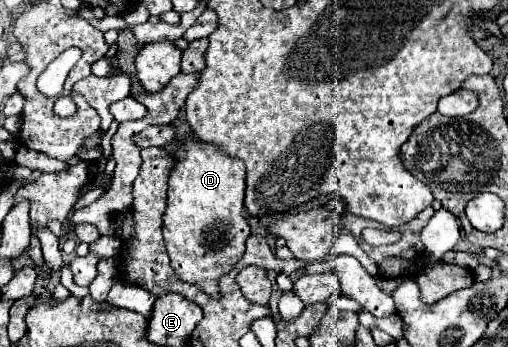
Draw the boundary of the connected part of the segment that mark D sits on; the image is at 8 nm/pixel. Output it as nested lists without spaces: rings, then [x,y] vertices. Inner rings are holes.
[[[199,139],[185,141],[175,159],[177,165],[169,175],[167,209],[163,215],[167,253],[179,279],[195,283],[213,299],[221,299],[219,281],[239,263],[245,253],[245,241],[251,235],[243,205],[245,167],[239,159],[231,159],[215,145]]]

